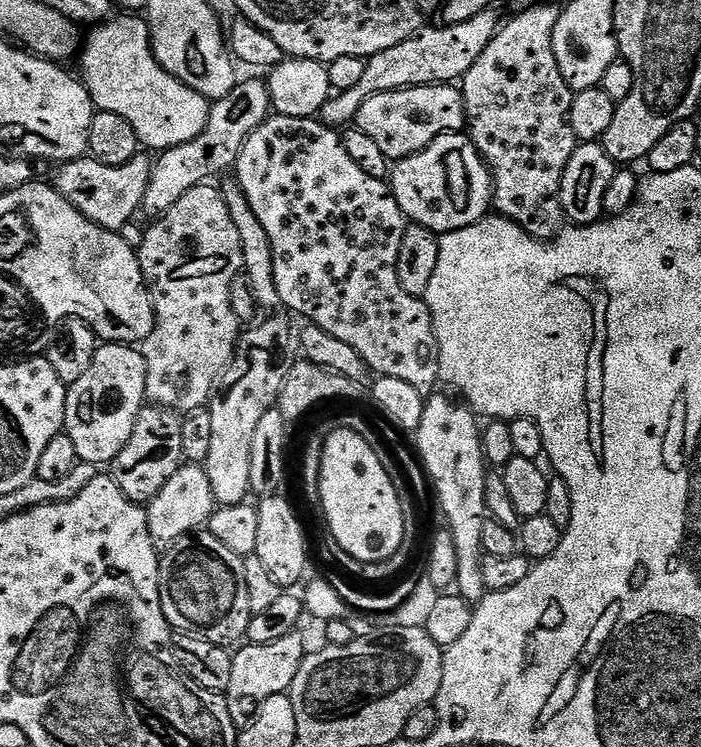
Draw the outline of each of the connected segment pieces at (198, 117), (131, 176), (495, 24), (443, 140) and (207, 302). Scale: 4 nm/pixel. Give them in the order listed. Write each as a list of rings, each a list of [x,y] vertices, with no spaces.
[[[116,14],[107,22],[95,25],[89,36],[87,33],[78,53],[78,61],[80,60],[78,76],[88,88],[93,109],[101,112],[113,112],[118,114],[118,118],[126,118],[126,122],[130,122],[130,126],[134,126],[134,134],[138,134],[140,143],[145,149],[173,148],[198,138],[198,134],[202,134],[208,121],[209,99],[195,92],[190,86],[184,85],[156,61],[152,52],[151,30],[143,15],[120,15],[124,16]]]
[[[85,154],[79,160],[61,163],[57,167],[60,169],[50,177],[50,183],[87,220],[111,232],[120,232],[131,222],[132,215],[141,211],[146,186],[150,186],[152,166],[153,161],[147,160],[144,154],[136,155],[122,166],[102,166],[102,162],[95,160],[91,154]]]
[[[495,7],[487,8],[482,10],[482,14],[474,14],[474,18],[461,24],[444,24],[439,26],[440,28],[425,26],[420,33],[410,37],[406,42],[398,42],[398,46],[390,46],[390,50],[382,50],[382,54],[367,57],[366,74],[362,74],[358,86],[354,86],[354,90],[336,92],[325,102],[323,123],[337,130],[351,125],[362,102],[383,92],[421,88],[424,84],[452,84],[463,81],[470,66],[478,62],[482,50],[490,46],[490,42],[502,27],[502,19],[500,20],[496,11]]]
[[[463,131],[443,132],[421,152],[395,161],[390,187],[405,221],[437,234],[462,230],[483,220],[492,208],[492,175],[480,151]]]
[[[206,183],[199,184],[194,190],[186,190],[170,210],[149,223],[152,225],[138,243],[140,269],[156,315],[154,330],[142,341],[146,396],[153,405],[170,408],[177,414],[199,412],[213,399],[212,387],[227,370],[232,355],[237,355],[242,335],[242,321],[234,314],[230,302],[232,284],[244,266],[242,238],[238,238],[238,230],[230,219],[223,191],[212,187],[216,186]]]

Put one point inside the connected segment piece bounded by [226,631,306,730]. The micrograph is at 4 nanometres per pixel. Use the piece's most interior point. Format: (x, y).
(259, 671)

